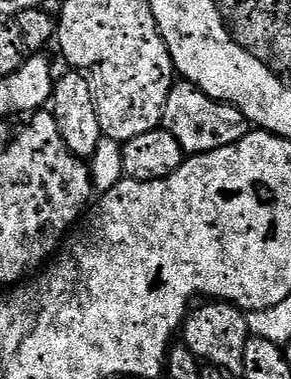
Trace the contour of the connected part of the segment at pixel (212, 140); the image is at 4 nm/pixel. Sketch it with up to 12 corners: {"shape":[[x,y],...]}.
{"shape":[[176,81],[162,126],[188,155],[225,149],[249,130],[231,103]]}

